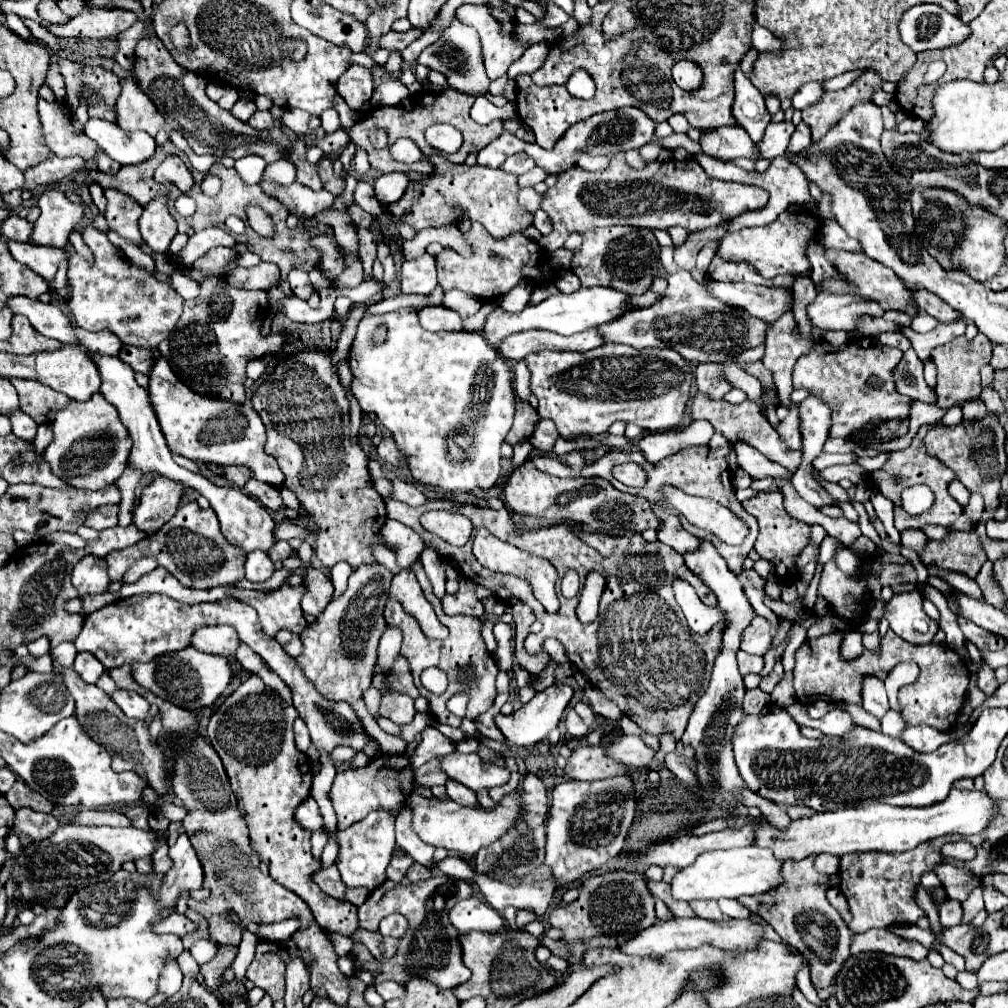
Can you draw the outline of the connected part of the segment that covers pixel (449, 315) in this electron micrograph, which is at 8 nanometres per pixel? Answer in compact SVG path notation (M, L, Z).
M425 306L419 310L419 324L425 330L439 332L439 330L463 330L461 318L457 312L445 306Z

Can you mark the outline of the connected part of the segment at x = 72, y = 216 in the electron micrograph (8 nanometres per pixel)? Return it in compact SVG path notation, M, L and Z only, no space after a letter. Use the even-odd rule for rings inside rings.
M47 190L39 198L41 216L33 224L31 242L39 246L63 248L69 232L83 218L83 206L69 202L67 196L59 190Z

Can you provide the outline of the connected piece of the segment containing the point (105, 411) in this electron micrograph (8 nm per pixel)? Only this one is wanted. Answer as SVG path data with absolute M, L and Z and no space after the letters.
M95 392L85 402L71 400L69 406L55 416L51 428L53 428L53 442L45 448L43 458L49 462L57 478L71 482L77 476L91 474L93 472L91 460L103 460L103 486L113 484L125 470L131 450L131 438L123 422L119 420L117 410L109 402L105 402L101 392Z

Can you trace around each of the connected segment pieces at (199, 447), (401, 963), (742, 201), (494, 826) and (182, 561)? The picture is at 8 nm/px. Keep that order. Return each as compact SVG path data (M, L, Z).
M157 358L153 370L149 372L149 398L153 402L153 410L161 424L167 446L173 454L181 454L203 464L245 466L251 470L251 478L263 480L271 486L281 486L285 482L275 458L263 450L267 440L265 426L259 414L251 408L249 400L245 404L237 404L197 394L173 374L165 358Z
M435 874L431 880L421 884L411 884L407 878L401 882L387 880L381 884L375 892L369 894L369 898L359 906L359 928L365 930L377 930L381 918L385 918L391 912L399 912L409 920L409 930L405 932L405 938L399 940L399 950L389 960L377 960L371 956L371 952L361 944L355 942L351 950L353 958L353 972L365 986L375 986L385 980L395 982L407 982L409 978L429 978L439 988L453 988L463 984L471 972L465 968L461 960L461 940L457 940L459 932L449 922L449 910L453 904L461 898L471 896L471 884L463 880L449 878L445 874Z
M623 154L609 158L605 170L589 172L573 166L557 176L557 184L543 194L541 208L549 214L553 230L541 236L539 246L545 252L553 252L563 246L569 232L585 232L589 228L607 224L629 224L635 228L659 228L683 226L691 232L717 226L721 220L733 220L735 216L751 210L765 208L769 192L757 186L715 180L691 160L665 160L649 162L643 170L633 170L625 164Z
M519 790L513 794L507 794L501 800L501 804L497 804L495 810L485 810L481 806L465 808L453 800L441 802L437 798L431 798L431 804L415 806L415 818L413 818L411 826L425 844L441 846L441 848L447 848L449 852L457 852L457 854L465 854L465 856L475 856L479 852L479 848L489 846L491 842L501 838L501 834L505 834L505 830L509 830L515 824L519 814L521 814Z
M187 502L179 506L177 514L157 534L151 534L129 548L109 552L105 556L109 578L121 580L129 564L147 554L157 558L159 566L169 570L187 588L213 588L223 584L235 584L243 580L243 564L247 558L245 550L227 542L227 538L221 534L215 512L211 508L199 508L197 502Z

